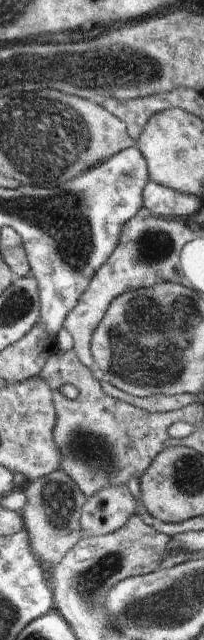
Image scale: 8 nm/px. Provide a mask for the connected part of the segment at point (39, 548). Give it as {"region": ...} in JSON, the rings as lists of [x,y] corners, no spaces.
{"region":[[[57,468],[44,477],[28,482],[23,491],[27,497],[21,512],[24,528],[28,530],[31,548],[47,572],[56,569],[58,562],[69,552],[84,533],[80,528],[80,512],[86,496],[73,479]]]}

